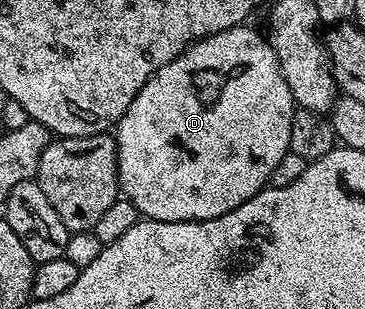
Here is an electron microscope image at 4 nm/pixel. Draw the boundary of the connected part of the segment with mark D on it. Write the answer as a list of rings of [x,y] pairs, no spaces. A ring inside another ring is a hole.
[[[239,25],[221,31],[215,35],[209,35],[206,39],[200,39],[181,51],[168,65],[164,65],[151,77],[136,93],[132,105],[122,114],[116,124],[116,142],[118,144],[118,185],[121,194],[132,205],[136,205],[139,216],[164,221],[165,223],[193,223],[200,219],[220,217],[224,213],[232,213],[244,201],[248,201],[253,195],[258,194],[269,184],[272,169],[280,162],[290,150],[290,138],[292,137],[292,117],[296,110],[296,104],[292,93],[288,89],[288,81],[284,81],[284,73],[278,64],[278,58],[271,47],[269,38],[265,34],[257,35],[250,25]]]

